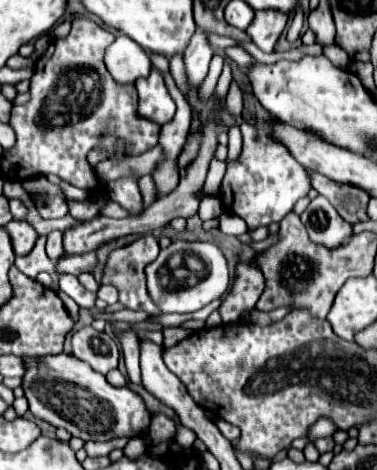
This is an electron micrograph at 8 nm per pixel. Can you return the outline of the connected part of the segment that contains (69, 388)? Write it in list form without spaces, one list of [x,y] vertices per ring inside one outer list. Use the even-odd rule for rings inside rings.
[[[70,354],[50,356],[24,356],[22,390],[30,404],[30,412],[36,418],[50,422],[56,428],[66,428],[72,436],[82,440],[110,440],[118,436],[140,436],[150,422],[150,414],[144,400],[128,386],[114,388],[108,380],[94,372],[82,360]]]

